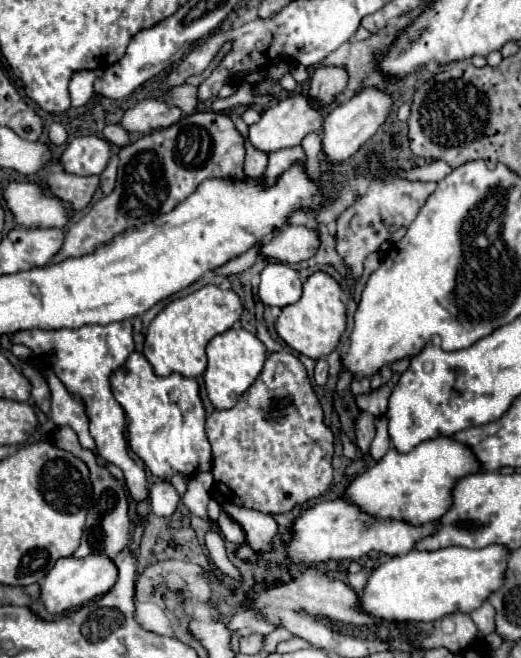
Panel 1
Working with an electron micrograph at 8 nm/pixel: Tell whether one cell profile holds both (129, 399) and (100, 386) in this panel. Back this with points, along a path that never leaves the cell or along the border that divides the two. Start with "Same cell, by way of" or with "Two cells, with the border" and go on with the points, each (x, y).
Two cells, with the border (135, 352), (130, 354), (123, 367), (118, 368), (111, 377), (112, 392), (120, 406), (126, 411), (127, 441), (129, 441), (129, 449), (134, 454)

